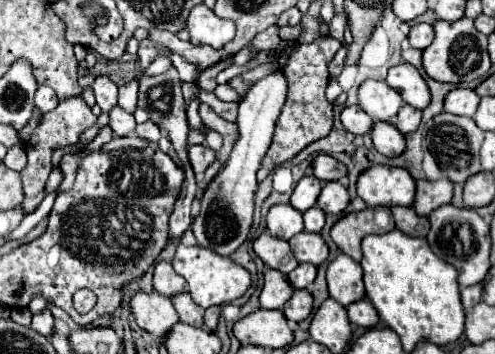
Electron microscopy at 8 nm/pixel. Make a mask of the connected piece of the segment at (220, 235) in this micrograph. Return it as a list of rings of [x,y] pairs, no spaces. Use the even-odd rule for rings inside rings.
[[[282,71],[270,73],[266,79],[258,81],[248,93],[246,99],[240,103],[238,111],[238,129],[240,139],[234,145],[230,161],[218,173],[218,177],[208,185],[200,199],[200,213],[192,223],[192,231],[196,243],[200,247],[212,249],[222,257],[230,257],[248,237],[252,227],[252,211],[254,211],[254,193],[256,193],[256,171],[272,143],[274,123],[278,119],[278,111],[286,99],[286,79]]]

